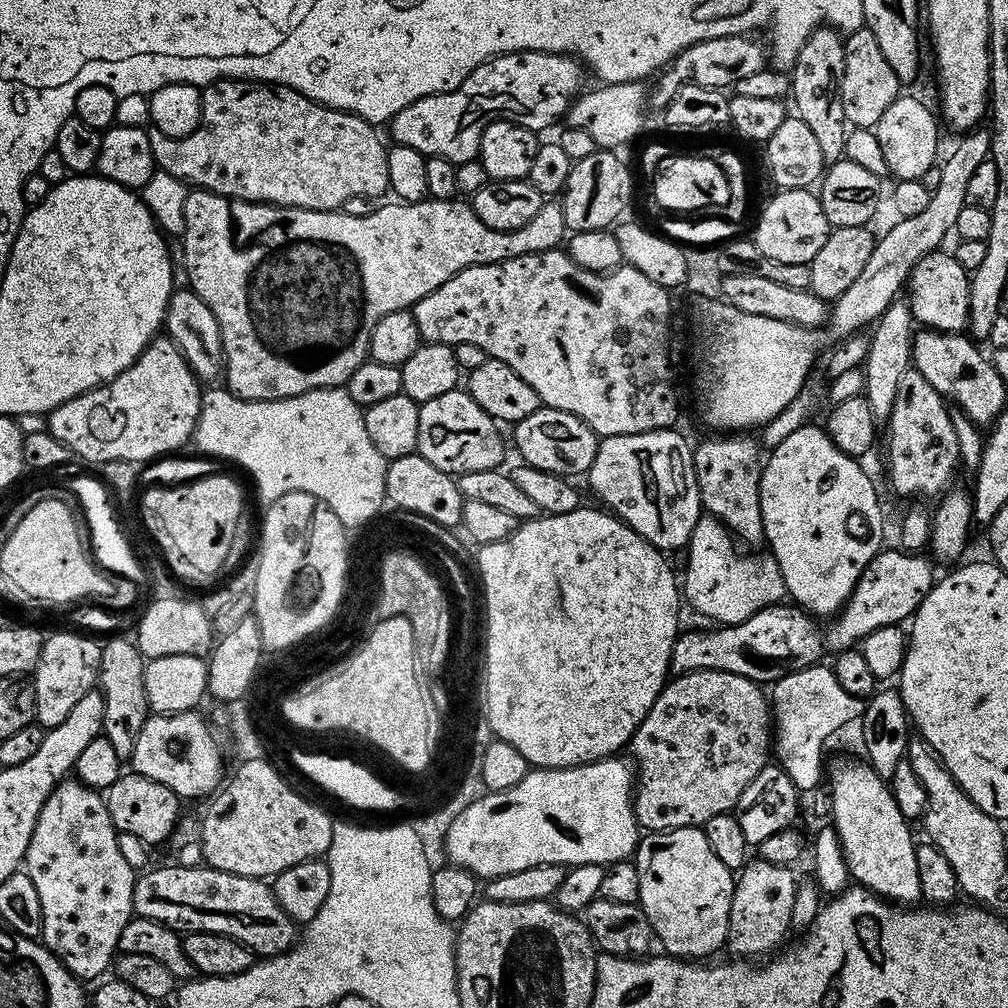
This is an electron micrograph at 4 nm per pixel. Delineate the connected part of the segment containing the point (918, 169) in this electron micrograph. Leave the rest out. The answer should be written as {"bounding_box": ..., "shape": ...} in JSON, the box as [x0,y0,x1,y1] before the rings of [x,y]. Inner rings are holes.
{"bounding_box":[874,94,940,180],"shape":[[[902,94],[882,114],[874,129],[878,146],[882,146],[882,155],[886,158],[889,173],[896,180],[920,180],[926,170],[937,163],[936,147],[940,144],[940,132],[936,129],[938,116],[916,96]],[[933,112],[933,113],[932,113]]]}

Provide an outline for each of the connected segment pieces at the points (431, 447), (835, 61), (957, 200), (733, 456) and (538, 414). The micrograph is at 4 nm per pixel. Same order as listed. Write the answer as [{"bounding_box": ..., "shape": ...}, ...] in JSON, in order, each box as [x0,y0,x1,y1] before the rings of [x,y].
[{"bounding_box":[416,391,504,478],"shape":[[[468,391],[447,392],[420,405],[416,452],[430,466],[438,466],[438,470],[451,472],[456,478],[474,470],[499,469],[504,460],[504,440],[496,428],[497,421],[470,398]]]},{"bounding_box":[790,26,848,167],"shape":[[[830,26],[812,32],[803,44],[790,70],[790,98],[794,100],[796,115],[814,133],[821,147],[825,167],[843,159],[848,123],[841,100],[842,66],[845,62],[844,40],[841,33]]]},{"bounding_box":[830,131,991,338],"shape":[[[969,131],[957,139],[960,141],[957,142],[952,156],[946,157],[939,165],[942,178],[938,181],[938,190],[932,192],[926,210],[909,220],[897,219],[897,224],[884,237],[876,240],[862,274],[858,274],[857,280],[847,288],[846,294],[839,296],[831,305],[830,325],[832,324],[832,332],[837,338],[847,338],[859,333],[879,320],[880,315],[901,295],[917,262],[926,254],[937,251],[943,245],[940,243],[947,238],[948,232],[950,236],[955,229],[958,213],[968,203],[966,185],[970,182],[974,170],[978,170],[978,166],[982,166],[982,162],[989,159],[991,138],[987,131],[980,131]]]},{"bounding_box":[692,434,764,545],"shape":[[[712,434],[709,440],[695,445],[692,461],[703,511],[715,516],[741,545],[761,543],[764,540],[760,509],[762,449],[757,437],[752,434]]]},{"bounding_box":[514,406,598,478],"shape":[[[542,406],[534,414],[515,421],[514,428],[516,428],[516,448],[520,451],[519,459],[538,470],[553,472],[565,478],[576,478],[579,472],[580,475],[587,473],[588,468],[594,462],[598,443],[596,433],[590,430],[590,426],[586,426],[586,422],[582,422],[582,418],[574,414],[566,414],[566,410],[554,410]]]}]

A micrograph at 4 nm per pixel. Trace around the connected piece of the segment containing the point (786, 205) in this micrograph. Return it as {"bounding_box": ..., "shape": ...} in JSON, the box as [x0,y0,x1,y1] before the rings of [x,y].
{"bounding_box":[754,188,830,264],"shape":[[[790,188],[777,191],[775,194],[777,196],[761,210],[760,221],[756,224],[754,239],[758,250],[762,250],[762,254],[766,254],[766,258],[774,258],[778,262],[811,264],[814,254],[818,254],[818,250],[822,250],[822,242],[826,242],[830,231],[826,214],[822,214],[819,195],[807,188]]]}

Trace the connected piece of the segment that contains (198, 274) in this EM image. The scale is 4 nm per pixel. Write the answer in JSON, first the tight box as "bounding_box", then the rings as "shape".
{"bounding_box":[182,190,568,400],"shape":[[[203,190],[189,191],[185,206],[185,232],[182,237],[184,243],[184,272],[188,275],[187,287],[210,306],[214,318],[218,322],[218,330],[224,347],[224,374],[228,391],[240,400],[285,400],[298,394],[306,394],[310,390],[319,388],[342,388],[347,385],[350,374],[358,370],[364,361],[369,359],[368,347],[374,326],[386,314],[403,312],[411,309],[426,294],[438,290],[442,282],[450,282],[454,274],[466,270],[470,266],[479,264],[493,264],[510,258],[522,258],[522,254],[538,254],[549,252],[551,248],[560,248],[565,243],[568,227],[564,205],[559,199],[545,199],[544,204],[526,222],[526,226],[518,226],[518,230],[494,230],[474,214],[471,203],[463,199],[454,200],[419,200],[413,204],[403,202],[381,203],[368,216],[351,216],[342,210],[335,212],[315,212],[301,208],[277,208],[274,204],[252,204],[248,200],[230,200],[227,196],[219,196],[213,192]]]}

